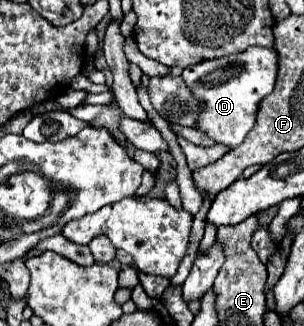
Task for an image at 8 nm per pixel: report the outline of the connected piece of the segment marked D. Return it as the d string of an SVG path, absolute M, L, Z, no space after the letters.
M274 44L268 48L250 46L250 50L230 54L226 58L212 58L206 62L196 62L196 66L186 66L182 80L200 104L200 116L194 128L208 134L216 144L224 144L228 148L240 146L246 134L254 128L260 100L274 90L276 76L278 50Z

